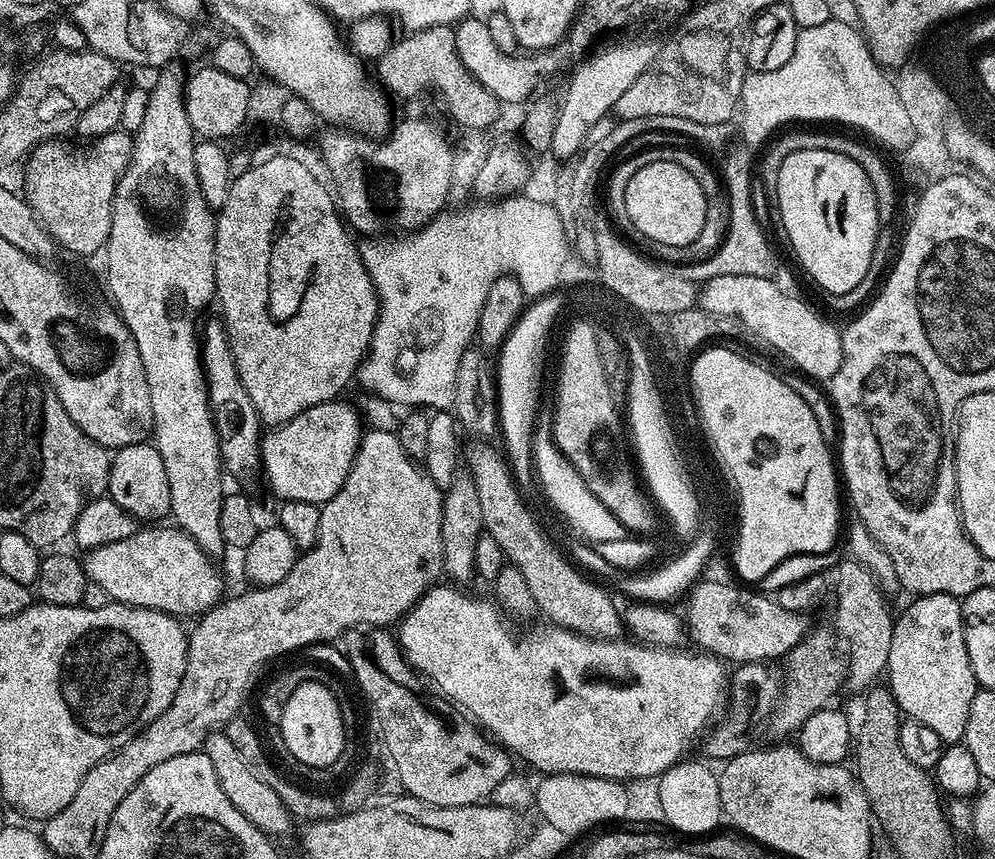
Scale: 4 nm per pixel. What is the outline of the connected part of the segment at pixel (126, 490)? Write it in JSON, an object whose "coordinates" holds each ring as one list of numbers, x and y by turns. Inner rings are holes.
{"coordinates":[[145,442,115,449,108,466,107,499,118,502,137,522,160,522,172,511,170,478,166,478,166,465,158,454,155,443]]}

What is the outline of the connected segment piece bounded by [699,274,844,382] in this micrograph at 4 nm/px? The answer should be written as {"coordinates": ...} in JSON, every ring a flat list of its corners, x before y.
{"coordinates":[[746,274,719,276,718,278,707,281,707,283,703,285,704,289,702,289,700,292,699,307,703,309,703,311,709,312,710,314,722,314,723,316,730,319,736,319,742,326,744,326,745,328,749,328,749,330,751,330,754,335,756,335,757,341,763,342,763,340,765,340,765,342,768,343,770,347,777,348,777,350,780,351,781,354,784,355,790,363,797,364,797,366,801,368,797,369,799,369,799,371,803,373,805,377,811,378,813,381,816,382,831,381,832,376,834,374,838,374,838,370,842,366,842,358,844,357,844,355,842,354,842,342,840,341,841,329,839,327,835,328,835,326,832,324,827,324,827,322,824,321,823,318,820,317,819,314,816,313,815,310,812,309,806,301,799,300,798,297,791,296,791,294,788,292,783,292,783,290,780,289,774,281,775,279,769,278,767,276,747,276]]}

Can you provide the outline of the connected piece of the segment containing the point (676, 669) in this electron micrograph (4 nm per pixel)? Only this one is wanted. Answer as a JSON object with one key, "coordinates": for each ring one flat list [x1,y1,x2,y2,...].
{"coordinates":[[440,582,429,588,420,601,407,612,404,619,399,621,400,650,404,653,404,659,421,677,429,676,436,683,437,690,446,699,453,700,457,704,453,705,467,713,495,743,507,749,513,757,521,756,530,767,537,768,540,774,569,772,574,775,590,775,594,778,623,782,650,777,659,778,666,770,670,770,687,757,684,755,687,754,692,739,696,735,699,737,705,731,704,723,715,714,720,699,723,696,725,699,726,672,724,676,724,668,726,664,719,656,705,654,700,650,680,652,679,647,657,648,643,642,633,642,628,638,596,640,592,636,582,636,578,632,572,632,568,628,562,628,551,622,545,623,545,628,532,628,529,632,515,632,512,629,513,621,509,619,495,599,487,600,484,596,471,596,470,593,464,591,468,590,453,586,448,582]]}

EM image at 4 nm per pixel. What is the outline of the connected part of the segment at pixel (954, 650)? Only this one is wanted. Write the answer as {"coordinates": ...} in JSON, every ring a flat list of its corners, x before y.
{"coordinates":[[944,592,938,594,930,594,929,596,916,596,913,604,905,610,904,613,895,617,892,625,892,641,890,642,890,658,888,659,888,667,886,669,886,684,892,689,894,698,898,702,901,713,909,720,917,720,922,722,922,726,930,726,930,730,934,730,934,734,938,734,938,738,942,738,945,745,955,744,963,741,964,731,966,730,966,718,970,718,970,702,974,702,974,694,978,690,976,679,974,678,974,670,970,670,970,658,966,654,966,638,964,637,964,619,960,613,961,601,955,596,948,596]]}

